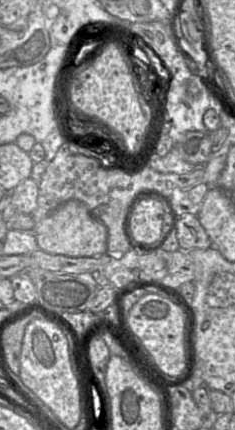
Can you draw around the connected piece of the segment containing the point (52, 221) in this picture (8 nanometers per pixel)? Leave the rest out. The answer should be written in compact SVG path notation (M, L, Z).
M69 200L35 224L34 235L40 250L68 257L94 257L107 253L107 229L79 200Z

